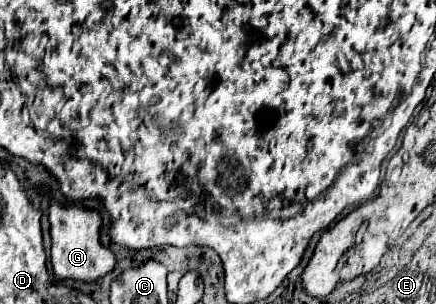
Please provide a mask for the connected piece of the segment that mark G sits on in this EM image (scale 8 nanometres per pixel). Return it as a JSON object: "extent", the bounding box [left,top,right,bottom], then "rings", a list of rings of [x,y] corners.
{"extent":[49,202,115,280],"rings":[[[51,202],[49,208],[49,222],[51,222],[51,262],[53,272],[59,280],[97,280],[115,268],[115,256],[99,242],[99,228],[101,216],[97,210],[85,208],[63,208],[57,202]]]}

